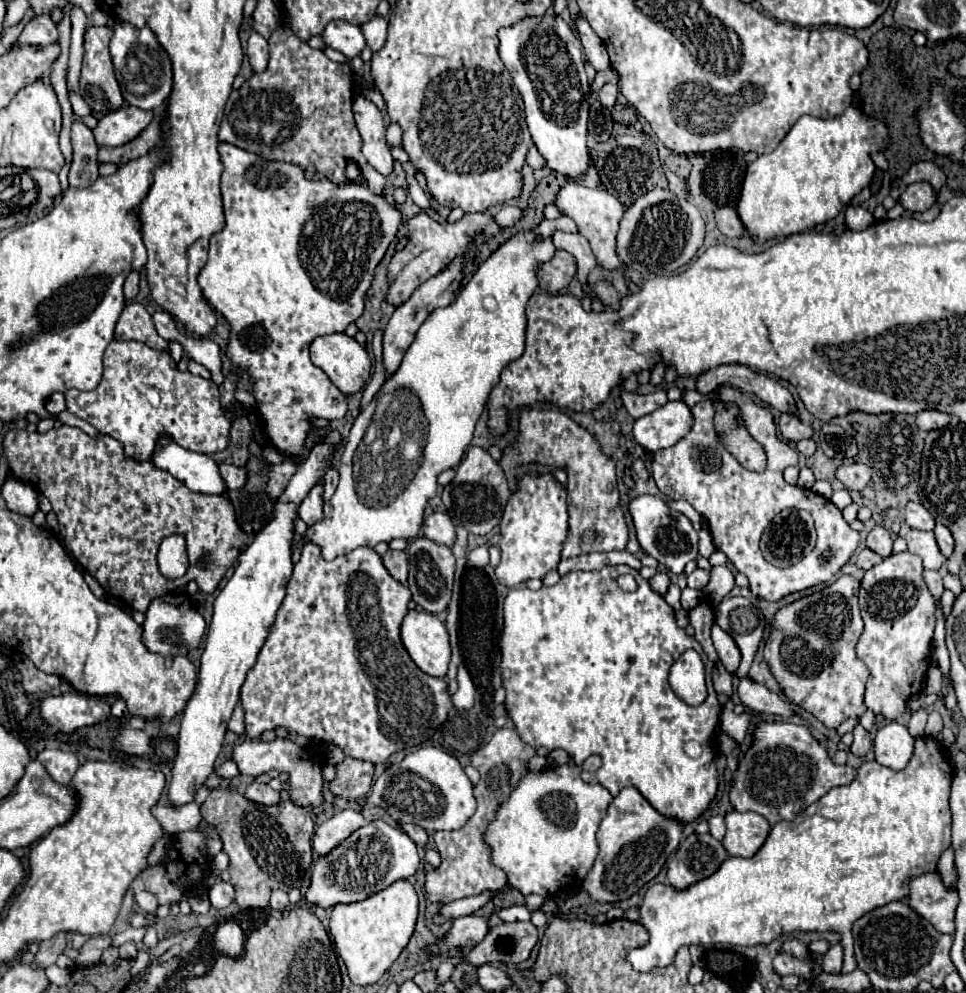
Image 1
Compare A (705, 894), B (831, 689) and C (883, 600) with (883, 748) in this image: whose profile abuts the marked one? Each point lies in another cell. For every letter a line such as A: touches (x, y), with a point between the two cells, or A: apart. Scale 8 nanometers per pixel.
A: touches (895, 769)
B: apart
C: touches (892, 720)

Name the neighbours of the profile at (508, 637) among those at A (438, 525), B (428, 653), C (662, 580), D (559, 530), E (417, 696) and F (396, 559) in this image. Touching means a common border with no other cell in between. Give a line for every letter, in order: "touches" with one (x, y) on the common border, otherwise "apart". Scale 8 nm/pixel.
A: apart
B: apart
C: touches (654, 589)
D: touches (516, 585)
E: apart
F: apart

